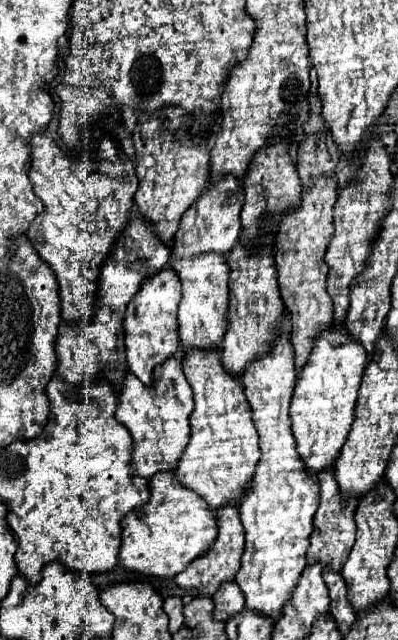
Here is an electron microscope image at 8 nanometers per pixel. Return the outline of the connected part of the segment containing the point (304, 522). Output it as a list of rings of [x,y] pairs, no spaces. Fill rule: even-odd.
[[[287,313],[287,319],[283,319],[283,331],[279,331],[279,339],[275,339],[275,347],[263,355],[263,359],[255,359],[251,367],[247,367],[247,375],[243,375],[245,383],[245,395],[253,409],[253,421],[259,431],[259,449],[261,459],[257,463],[257,469],[253,473],[253,479],[249,481],[245,495],[239,503],[241,521],[245,527],[245,553],[241,557],[241,569],[235,575],[235,581],[239,583],[241,591],[247,599],[247,609],[261,611],[273,621],[279,619],[283,605],[289,601],[291,591],[295,589],[299,575],[303,573],[307,561],[305,553],[309,547],[309,535],[313,531],[313,515],[319,505],[319,483],[313,475],[305,473],[305,463],[299,459],[295,437],[291,433],[291,419],[289,419],[289,403],[295,389],[295,349],[291,347],[291,315]]]

